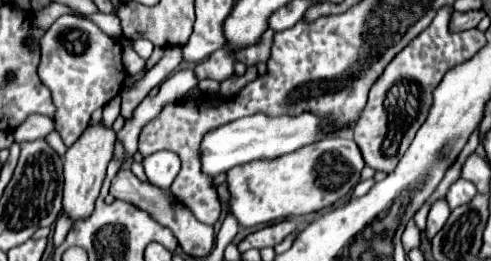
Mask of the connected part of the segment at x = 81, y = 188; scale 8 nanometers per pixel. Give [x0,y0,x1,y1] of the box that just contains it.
[62,122,116,220]

